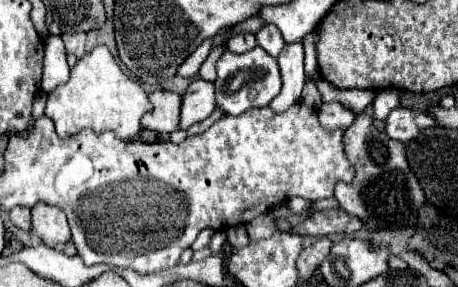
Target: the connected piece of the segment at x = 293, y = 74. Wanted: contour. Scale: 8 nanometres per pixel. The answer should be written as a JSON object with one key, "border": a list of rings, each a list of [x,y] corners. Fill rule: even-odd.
{"border":[[[302,42],[286,44],[282,54],[278,56],[278,66],[280,66],[280,74],[282,74],[284,84],[282,84],[282,92],[270,102],[270,108],[274,112],[284,112],[300,100],[300,92],[306,82]]]}

